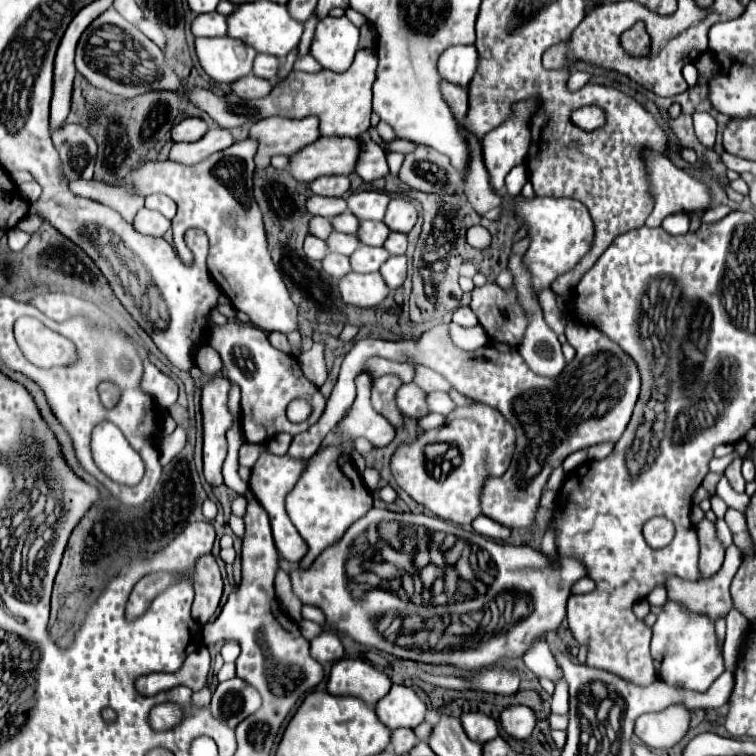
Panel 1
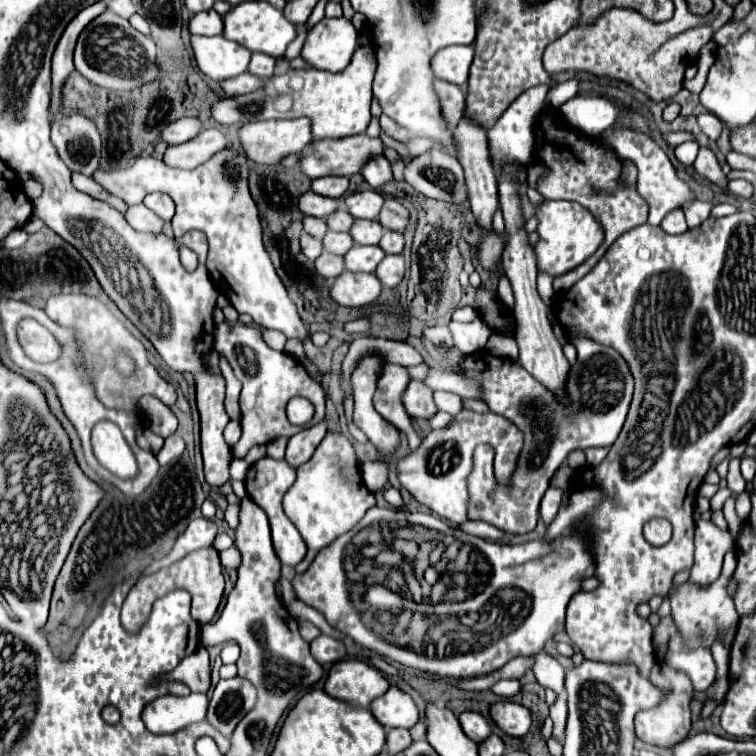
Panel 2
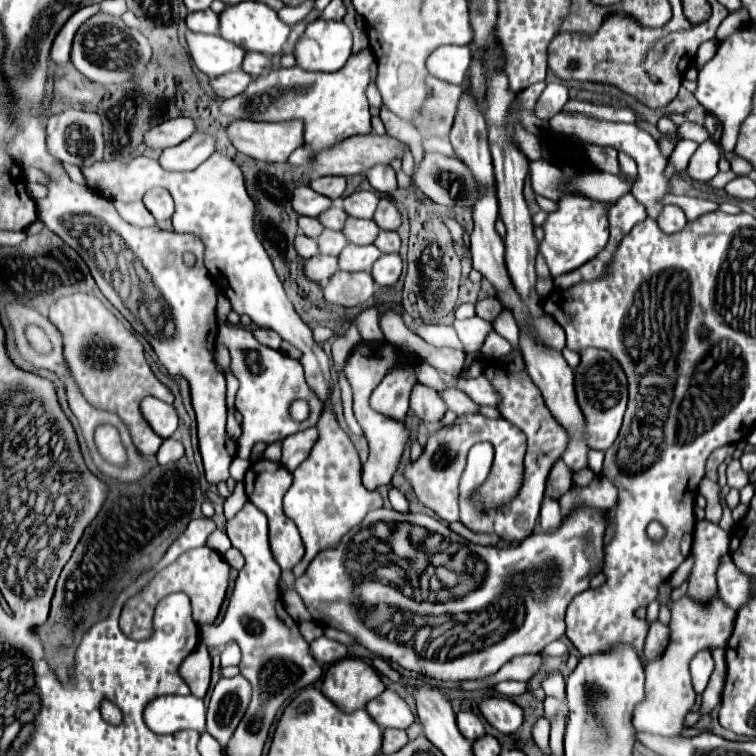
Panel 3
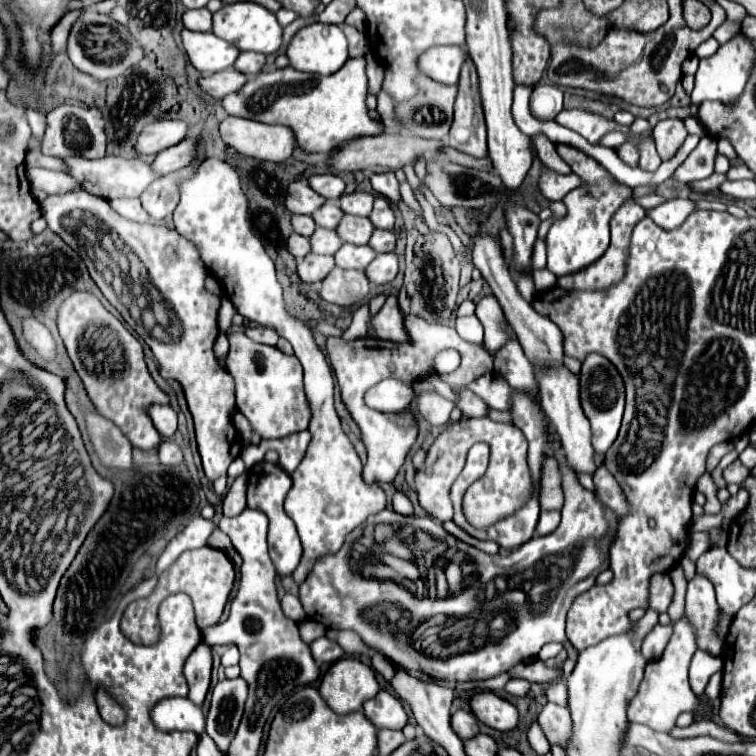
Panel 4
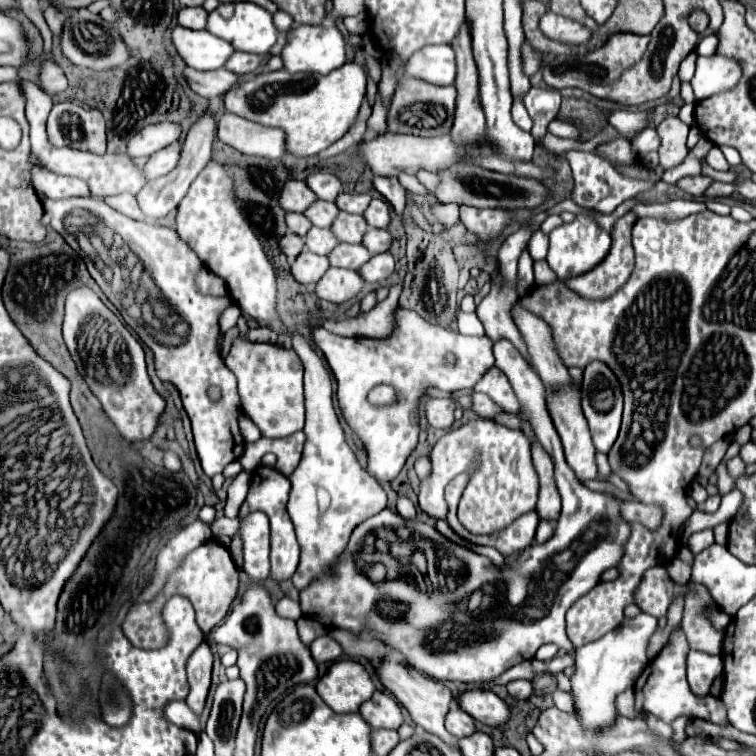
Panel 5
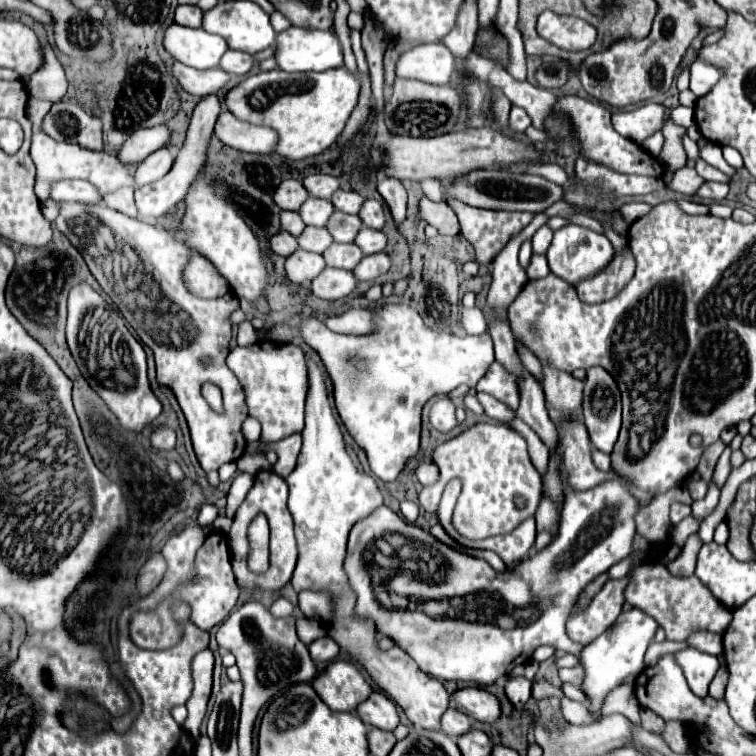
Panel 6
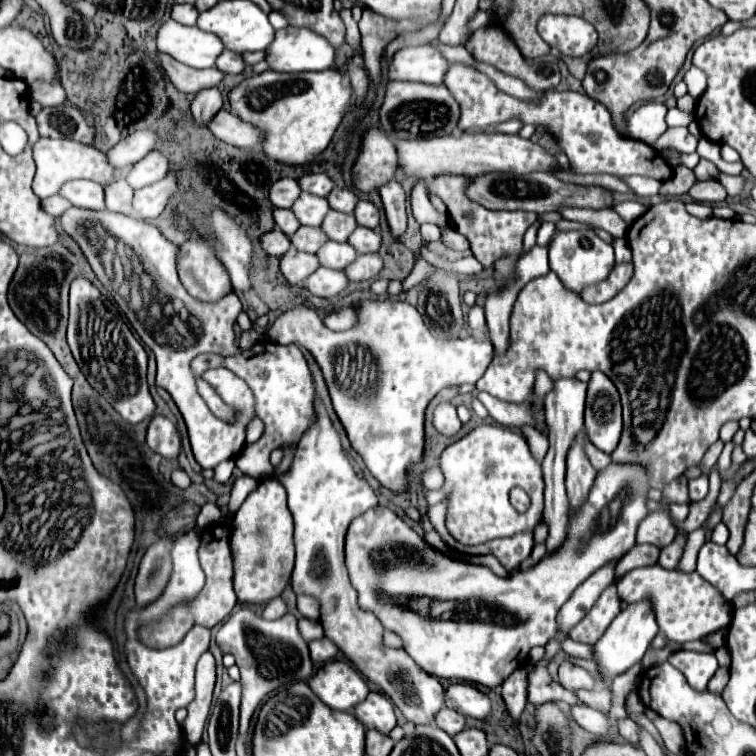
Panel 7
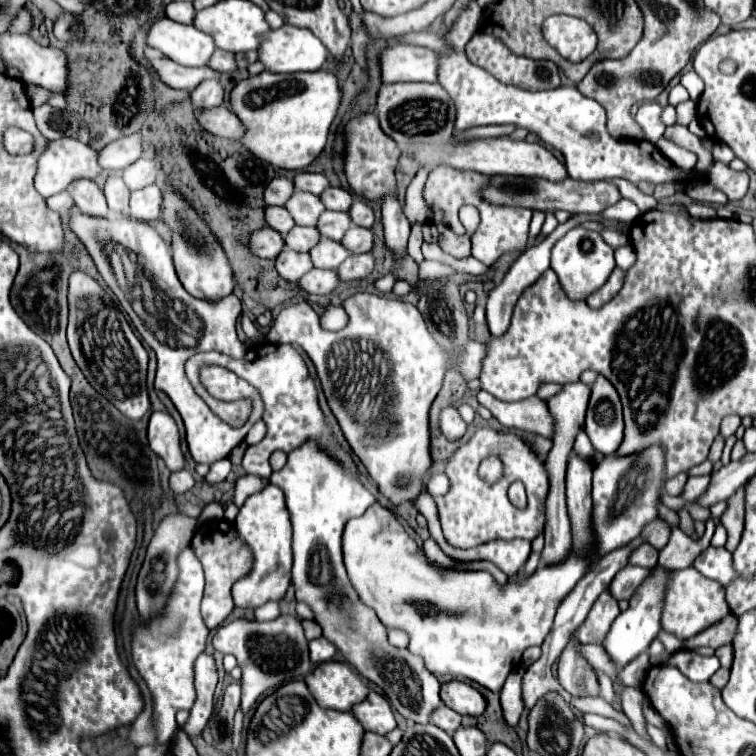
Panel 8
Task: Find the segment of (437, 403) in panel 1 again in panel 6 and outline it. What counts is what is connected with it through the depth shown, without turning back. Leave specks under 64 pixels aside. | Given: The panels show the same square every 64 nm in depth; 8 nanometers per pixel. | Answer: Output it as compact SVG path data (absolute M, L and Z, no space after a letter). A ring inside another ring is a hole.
M478 392L476 396L478 396L480 404L484 406L484 412L486 412L486 416L490 416L492 420L510 424L510 422L516 418L516 412L514 412L512 408L508 408L506 404L502 404L500 400L496 400L496 398L492 398L492 396L484 394L484 392Z

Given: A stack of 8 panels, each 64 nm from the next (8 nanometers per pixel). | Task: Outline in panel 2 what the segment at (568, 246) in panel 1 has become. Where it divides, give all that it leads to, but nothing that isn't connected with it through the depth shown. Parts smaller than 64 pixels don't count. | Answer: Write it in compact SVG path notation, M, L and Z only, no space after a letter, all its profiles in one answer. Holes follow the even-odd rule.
M548 200L540 206L536 206L536 216L540 220L538 234L540 240L536 244L536 258L538 268L548 272L550 276L560 276L570 272L572 268L580 266L586 258L590 258L598 246L604 242L604 228L600 222L596 222L594 214L586 208L580 208L580 204L568 200Z

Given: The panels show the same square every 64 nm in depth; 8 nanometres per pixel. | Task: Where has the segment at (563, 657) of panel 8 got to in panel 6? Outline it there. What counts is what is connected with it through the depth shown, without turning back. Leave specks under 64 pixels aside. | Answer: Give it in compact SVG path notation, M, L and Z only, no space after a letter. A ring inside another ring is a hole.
M560 668L560 680L580 686L584 682L584 670L582 668Z

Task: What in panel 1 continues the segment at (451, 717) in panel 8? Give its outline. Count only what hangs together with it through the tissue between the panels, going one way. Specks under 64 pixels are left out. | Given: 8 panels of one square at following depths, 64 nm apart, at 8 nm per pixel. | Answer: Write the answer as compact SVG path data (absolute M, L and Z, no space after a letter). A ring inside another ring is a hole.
M482 712L462 714L460 720L462 720L462 726L464 726L468 738L478 742L478 744L484 744L484 742L498 736L498 724L490 716L486 716Z

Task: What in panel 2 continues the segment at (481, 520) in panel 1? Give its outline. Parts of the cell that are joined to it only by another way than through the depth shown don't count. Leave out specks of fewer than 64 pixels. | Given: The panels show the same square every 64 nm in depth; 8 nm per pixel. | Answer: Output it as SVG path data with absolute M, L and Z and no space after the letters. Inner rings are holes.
M462 522L458 528L470 536L478 536L484 540L502 540L502 536L504 536L504 532L500 532L498 528L492 528L490 524L484 524L484 522Z

